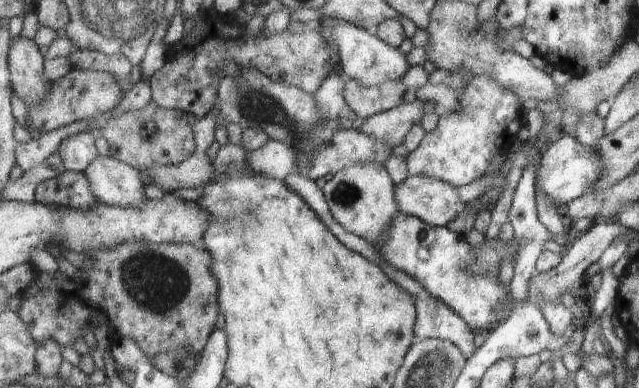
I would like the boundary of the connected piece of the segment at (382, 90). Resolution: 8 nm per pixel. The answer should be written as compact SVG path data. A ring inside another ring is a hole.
M402 77L373 87L360 86L346 78L344 98L347 105L355 111L357 117L364 120L373 114L397 107L403 102L405 91L406 86Z

